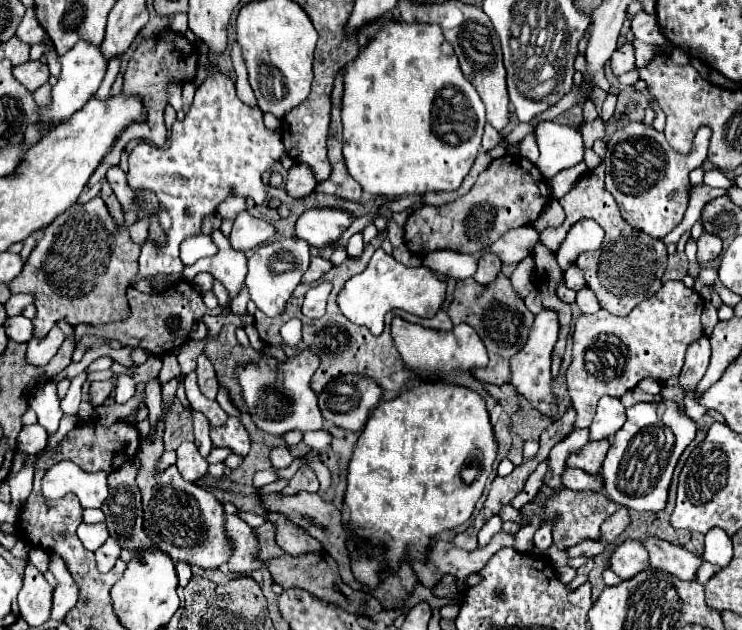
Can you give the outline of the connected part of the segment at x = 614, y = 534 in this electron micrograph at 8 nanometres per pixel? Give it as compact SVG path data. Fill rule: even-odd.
M619 507L603 525L601 525L601 541L613 543L629 525L629 511L625 507Z

